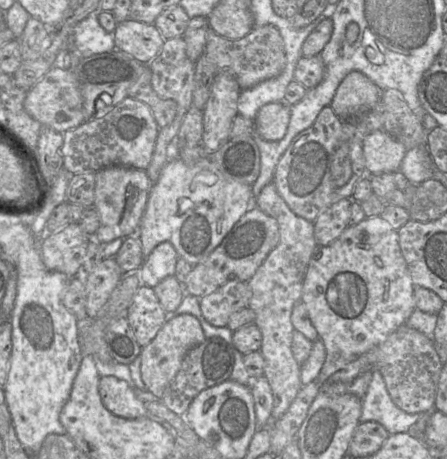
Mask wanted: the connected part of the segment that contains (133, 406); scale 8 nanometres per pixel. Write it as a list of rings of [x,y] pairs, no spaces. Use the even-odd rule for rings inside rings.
[[[113,376],[100,377],[99,394],[103,405],[114,415],[125,419],[138,419],[148,417],[148,412],[145,404],[137,397],[135,388],[124,380]]]

